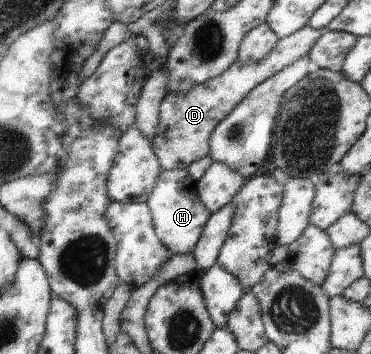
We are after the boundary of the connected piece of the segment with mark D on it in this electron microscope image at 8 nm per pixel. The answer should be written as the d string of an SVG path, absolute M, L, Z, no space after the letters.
M306 25L290 36L279 39L276 48L262 62L242 64L237 60L226 69L226 72L204 84L196 84L180 94L167 92L159 106L156 136L151 145L160 162L161 170L184 170L194 161L207 157L210 154L209 138L214 128L217 128L218 124L248 96L252 88L309 54L312 46L326 31L327 28L314 30L312 26Z

